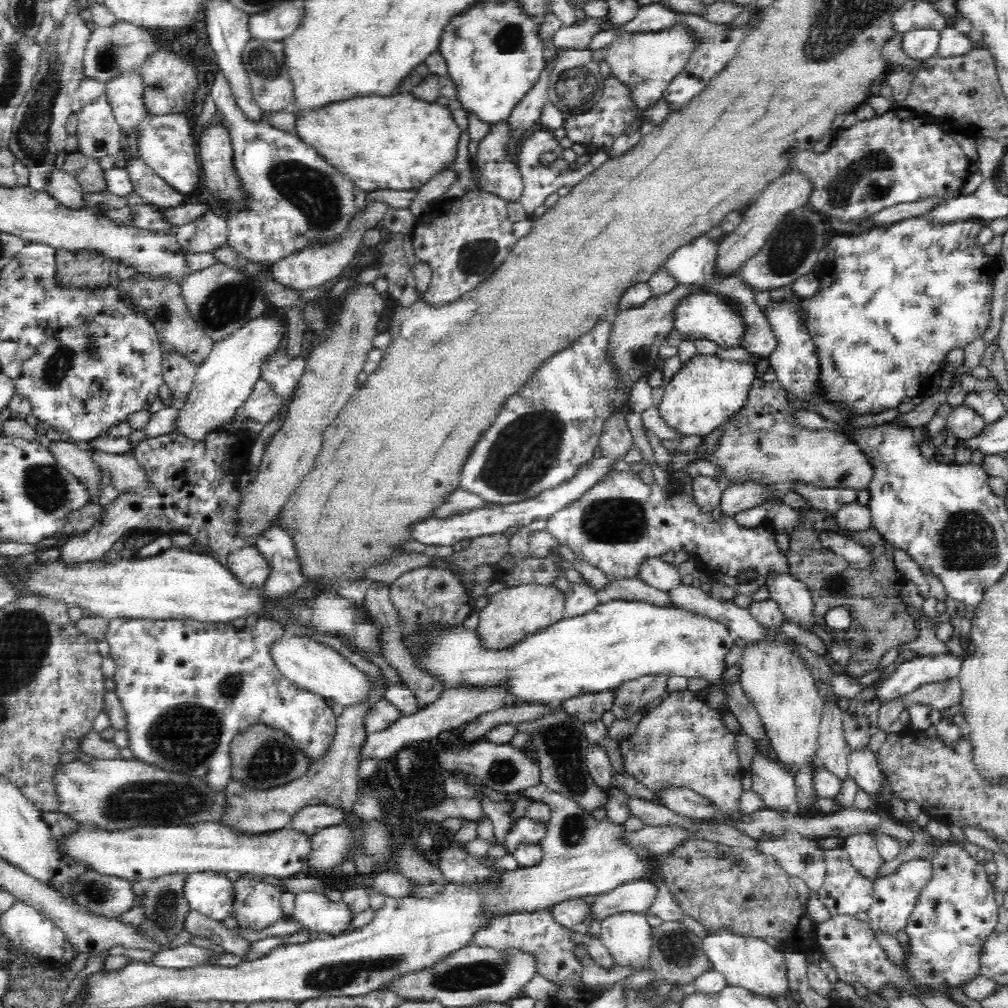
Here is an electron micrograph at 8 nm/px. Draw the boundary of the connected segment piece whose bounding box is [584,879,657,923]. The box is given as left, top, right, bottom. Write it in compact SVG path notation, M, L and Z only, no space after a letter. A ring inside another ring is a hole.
M653 879L626 882L610 892L596 896L594 904L587 905L584 921L590 923L596 920L600 923L609 916L623 912L646 912L656 896L656 890L657 885Z

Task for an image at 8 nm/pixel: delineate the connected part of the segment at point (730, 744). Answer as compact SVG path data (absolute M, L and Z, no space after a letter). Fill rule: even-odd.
M690 689L667 692L664 696L664 700L658 706L648 710L641 718L632 735L617 741L624 768L651 791L664 786L683 786L693 790L694 793L704 796L713 807L713 822L729 822L730 815L739 810L740 796L743 792L740 780L744 771L735 747L736 735L722 722L722 713L702 701Z

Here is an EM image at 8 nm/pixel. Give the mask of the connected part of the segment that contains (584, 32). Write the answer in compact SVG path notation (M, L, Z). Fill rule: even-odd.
M606 16L599 19L587 17L583 21L576 21L572 26L562 25L552 34L550 46L557 52L588 49L592 36L599 31L598 24L605 21L608 21Z

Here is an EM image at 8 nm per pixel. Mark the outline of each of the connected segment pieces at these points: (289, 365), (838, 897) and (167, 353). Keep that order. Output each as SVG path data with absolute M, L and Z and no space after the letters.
M280 348L262 362L260 376L271 385L272 389L275 389L278 396L288 401L300 382L304 368L305 361L302 357L290 358Z
M843 848L824 850L826 874L822 886L818 891L818 900L826 906L831 916L848 915L855 917L858 912L866 912L873 901L873 884L866 877L858 873L852 866Z
M163 350L162 356L164 383L170 387L173 397L183 399L188 394L188 390L192 388L197 364L175 350Z

